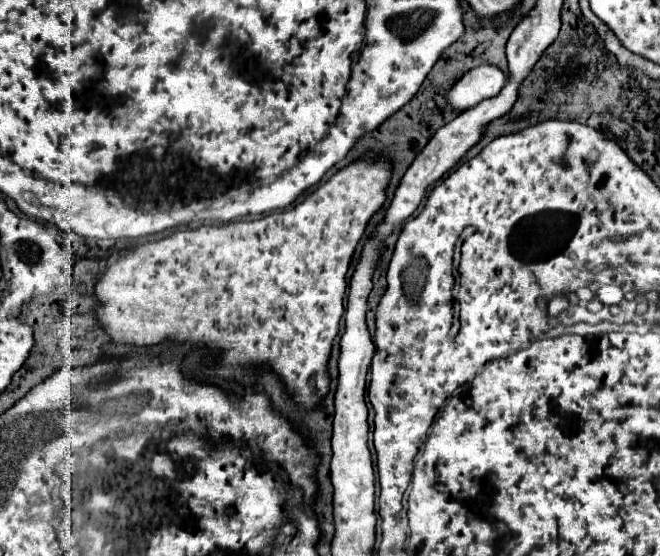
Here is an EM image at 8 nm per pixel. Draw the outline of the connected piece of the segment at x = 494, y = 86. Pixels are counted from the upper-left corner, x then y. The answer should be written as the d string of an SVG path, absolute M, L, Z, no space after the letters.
M490 64L478 66L464 74L448 92L454 110L468 110L486 98L494 98L506 86L506 74Z

